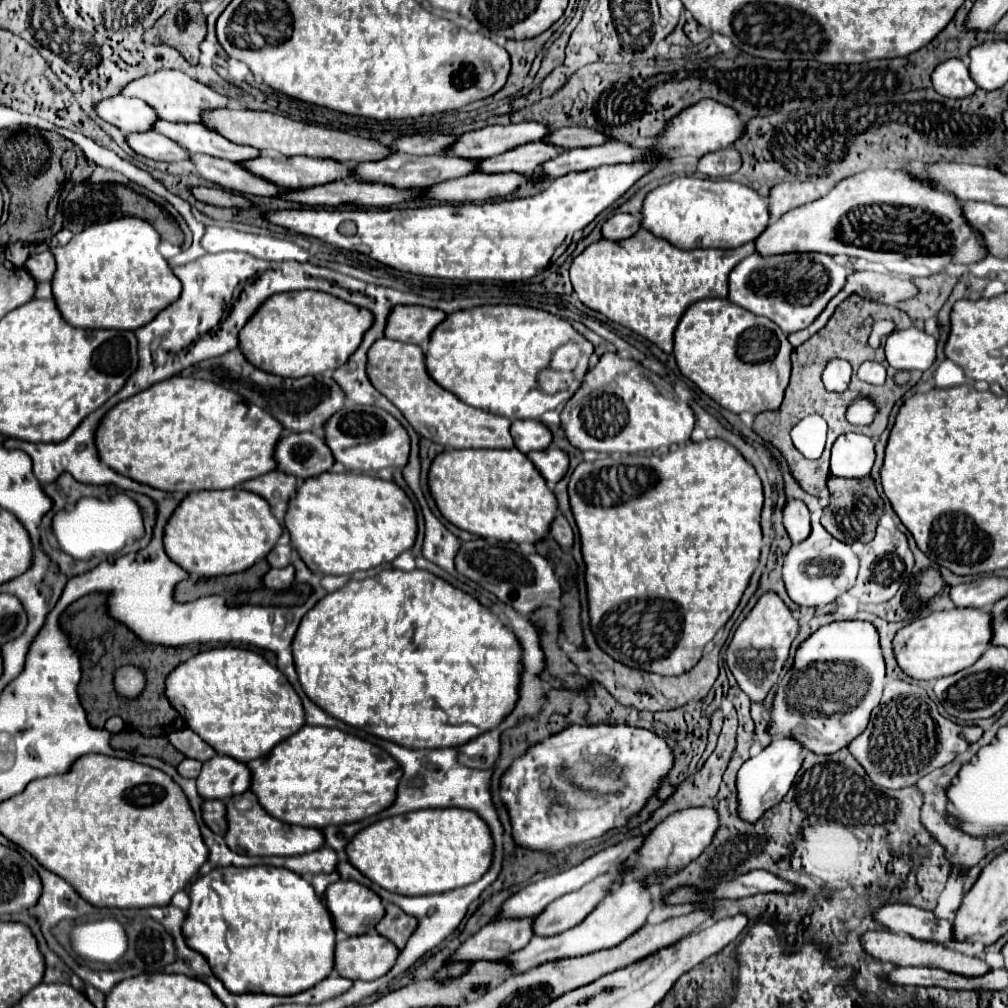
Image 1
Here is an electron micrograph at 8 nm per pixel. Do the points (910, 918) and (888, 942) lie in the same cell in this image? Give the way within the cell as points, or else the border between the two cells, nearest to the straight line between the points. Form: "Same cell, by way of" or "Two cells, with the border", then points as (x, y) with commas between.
Two cells, with the border (883, 928), (891, 930), (891, 933), (907, 934), (909, 937), (914, 937), (919, 941), (951, 945)

